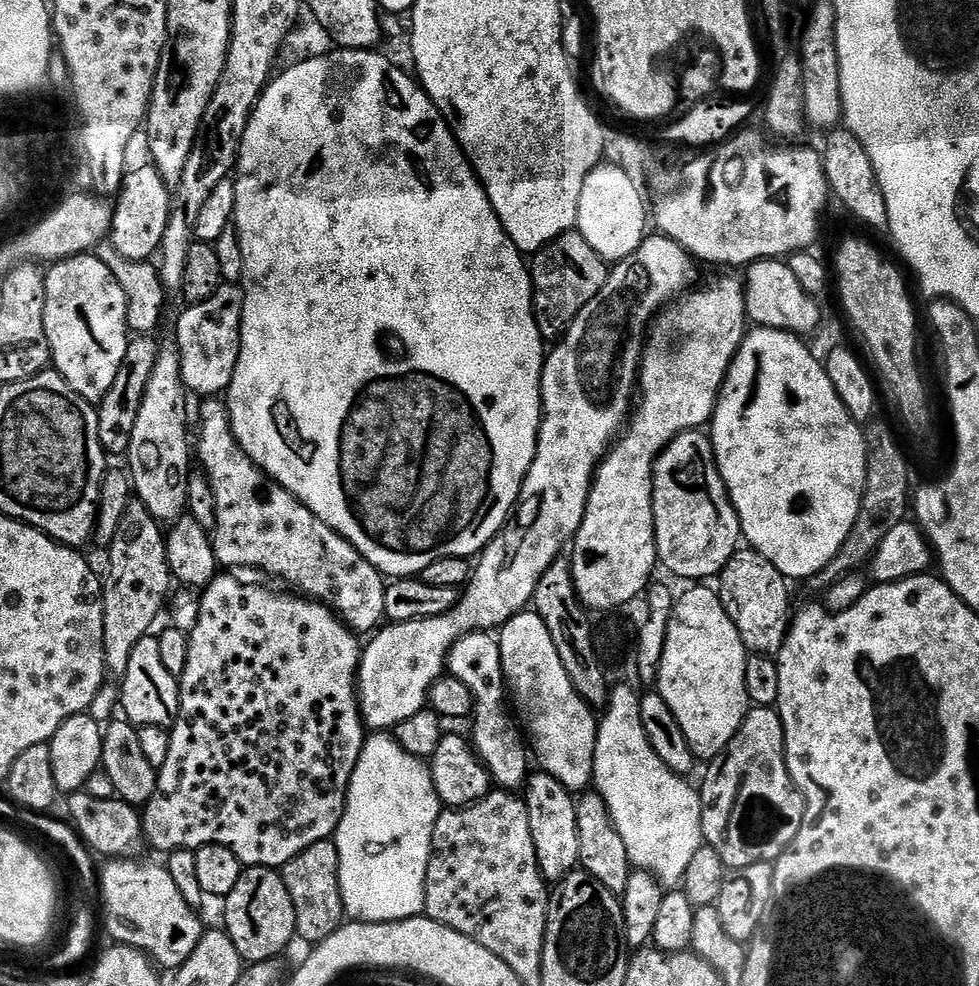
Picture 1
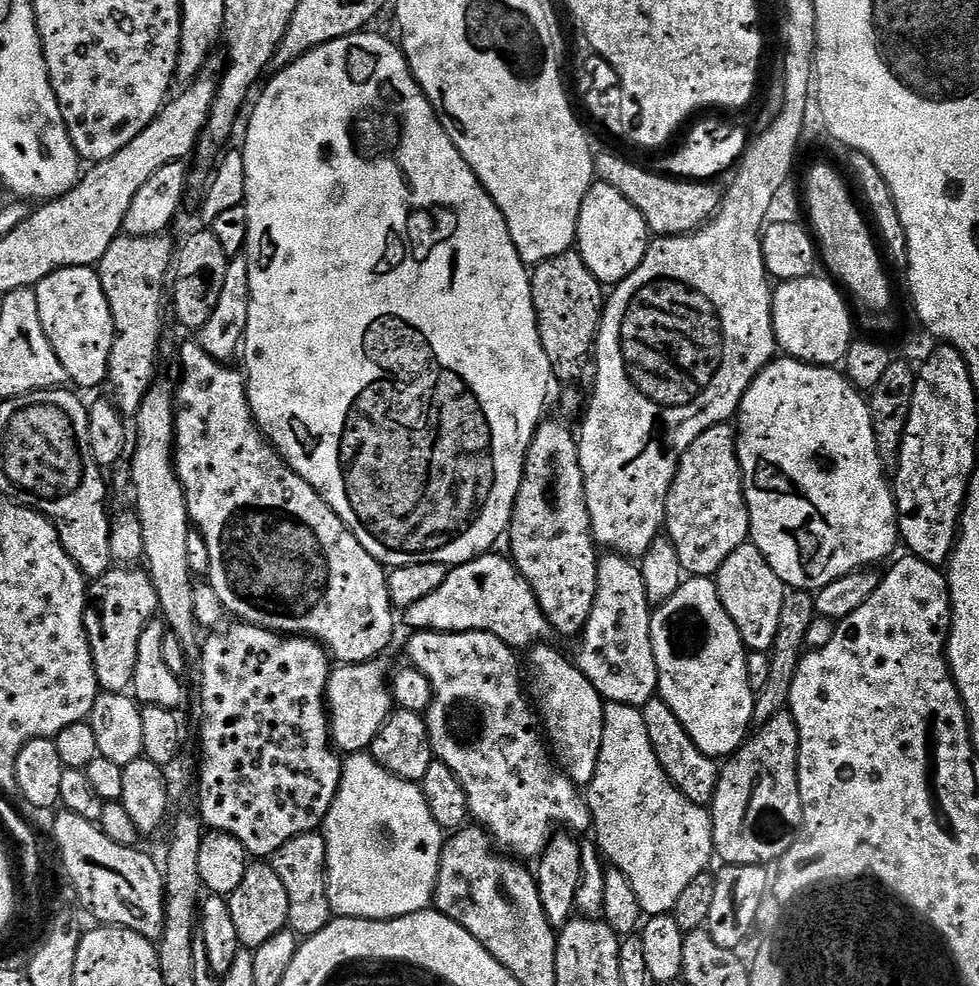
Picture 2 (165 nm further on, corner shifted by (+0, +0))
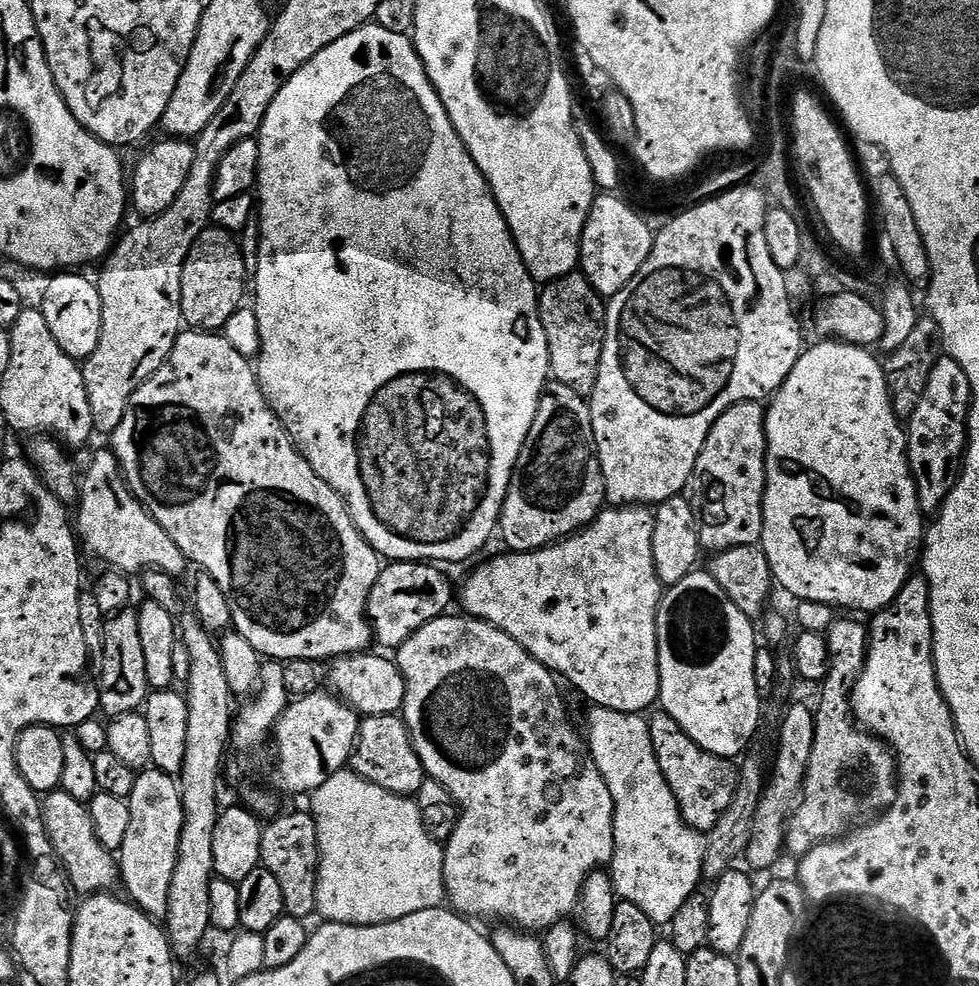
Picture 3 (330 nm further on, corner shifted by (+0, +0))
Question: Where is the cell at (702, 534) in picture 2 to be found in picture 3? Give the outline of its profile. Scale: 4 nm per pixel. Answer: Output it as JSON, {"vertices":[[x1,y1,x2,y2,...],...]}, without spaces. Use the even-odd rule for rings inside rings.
{"vertices":[[751,400,745,404,736,404,723,412,718,422,714,422,704,449,700,451,690,481,690,501,699,519,700,546,705,553,715,554,725,552,727,548,761,543,764,535,764,483,768,453,768,439,764,433,765,415,763,403]]}

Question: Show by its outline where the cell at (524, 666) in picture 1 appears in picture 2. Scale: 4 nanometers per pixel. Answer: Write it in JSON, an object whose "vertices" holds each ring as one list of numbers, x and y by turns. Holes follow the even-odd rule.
{"vertices":[[533,647,530,652,532,676,536,679,537,686,544,688,540,704,538,700,538,715,542,728,564,776,573,780,577,786,587,786,594,778,602,750,606,701,598,694,598,690,594,690,594,686,579,666,573,661,571,664,558,649,544,647]]}

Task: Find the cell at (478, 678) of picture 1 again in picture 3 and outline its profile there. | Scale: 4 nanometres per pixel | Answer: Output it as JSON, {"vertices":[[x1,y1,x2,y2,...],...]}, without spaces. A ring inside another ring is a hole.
{"vertices":[[445,614,422,626,395,653,394,663,404,675,408,693,404,696,402,719,408,725,412,745,422,762,425,773,440,784,456,800,460,821,451,838,443,845,444,890,449,905,465,918,481,916,484,920,500,920,505,925,533,934,543,933,560,921,567,921,577,911,580,891,587,876,597,869,611,865,614,854,614,802,610,790,596,768,585,741,576,733,564,696,560,693,557,677,542,662,533,658,510,634,498,630,485,620,474,620,467,614]]}

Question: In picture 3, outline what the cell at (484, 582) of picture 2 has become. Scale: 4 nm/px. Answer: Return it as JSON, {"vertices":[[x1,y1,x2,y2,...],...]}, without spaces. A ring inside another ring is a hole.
{"vertices":[[612,506,601,511,600,515,587,528,575,536,569,536,557,543,549,544,546,548,539,548,536,552,509,551,504,554,508,556,498,556,494,560,488,560,465,582,461,592,459,589,459,603,460,600,464,603,463,611,472,619,485,620,486,623,493,624,498,630,510,634,510,638,514,638,514,642,518,642,518,646,522,646,534,659,542,662,542,666,549,668,557,677,565,676,589,700,589,705,619,712,647,713,659,701,662,691,660,655,656,641,656,611,660,608,662,585,655,572,651,545,655,528,653,517,653,509,648,506]]}

